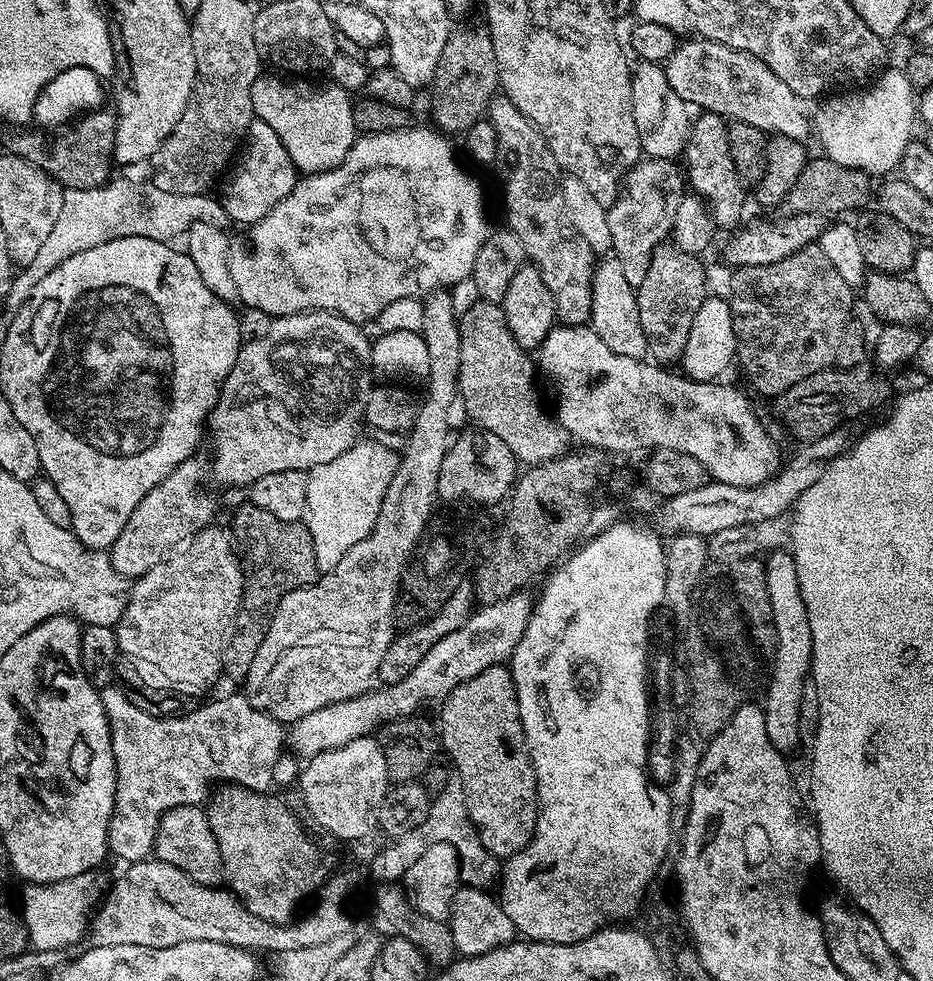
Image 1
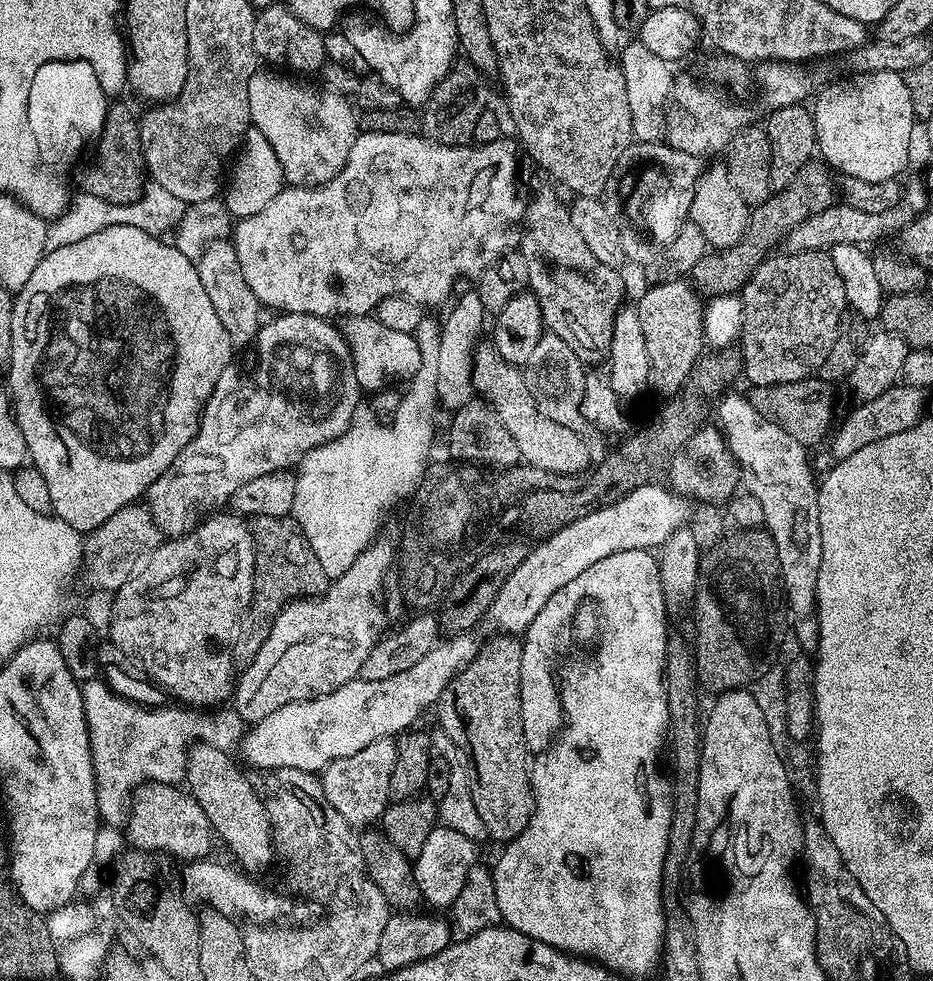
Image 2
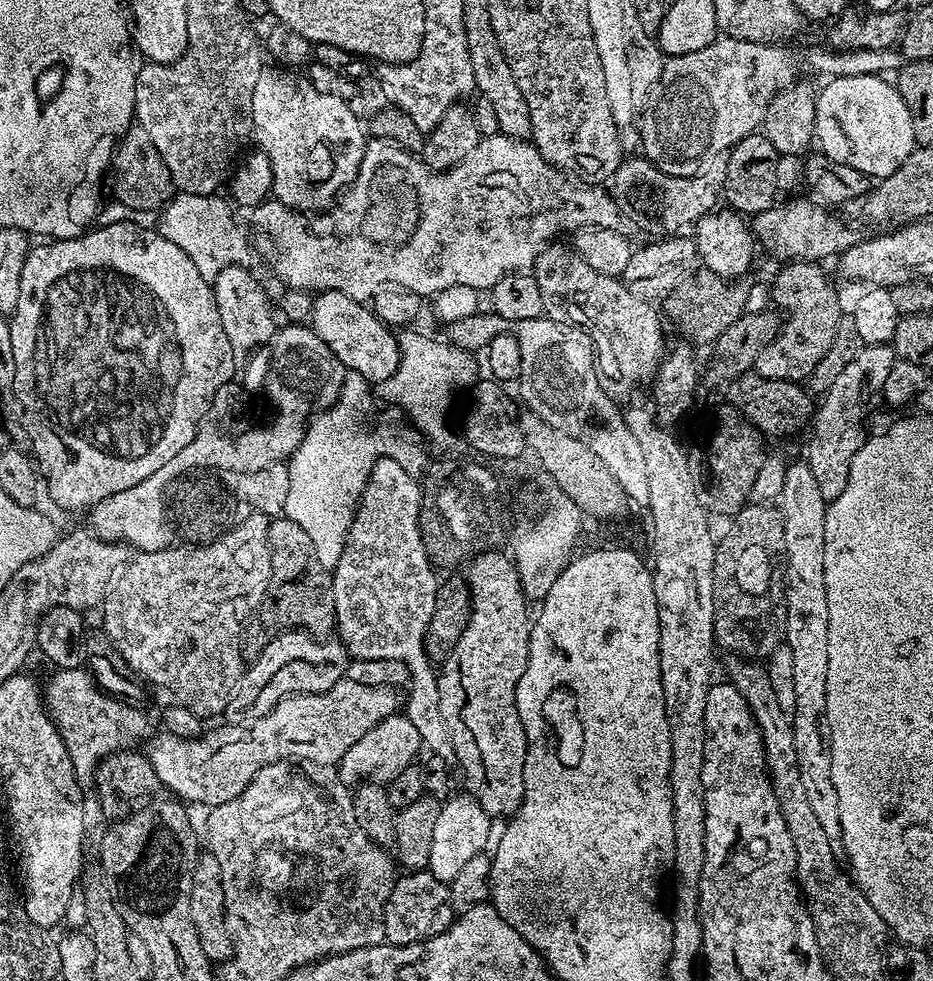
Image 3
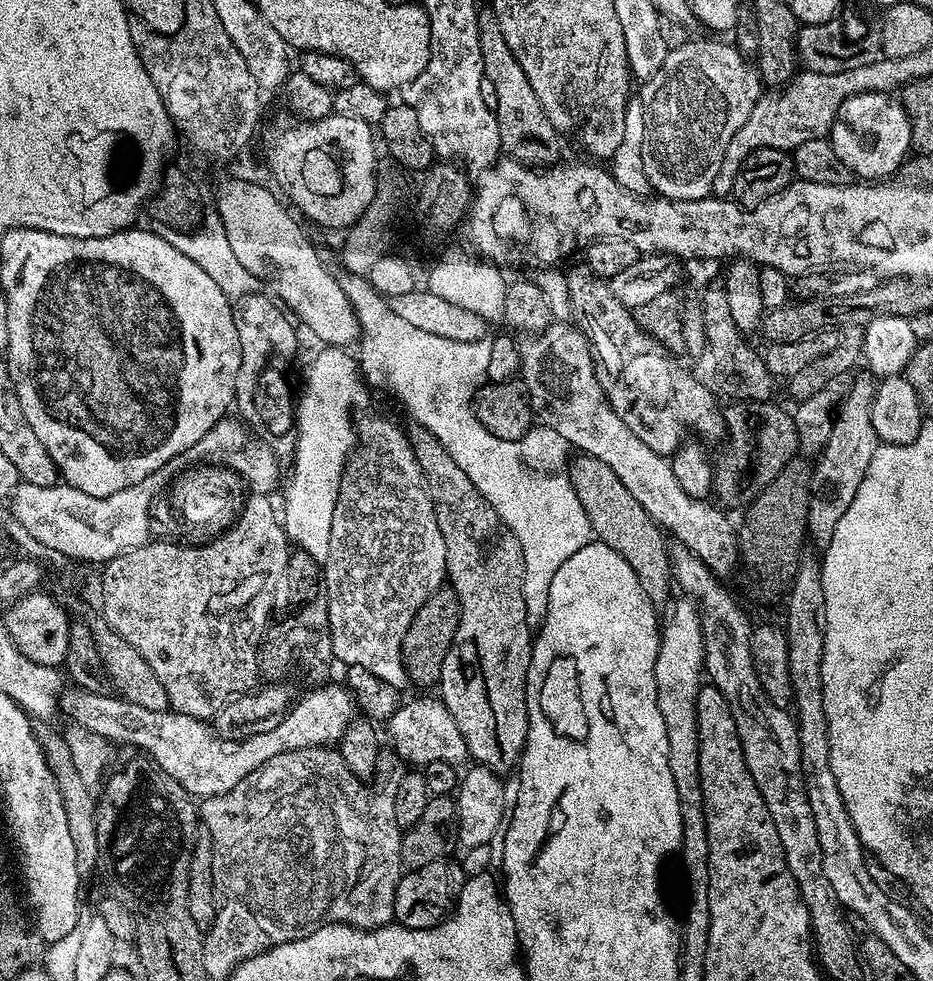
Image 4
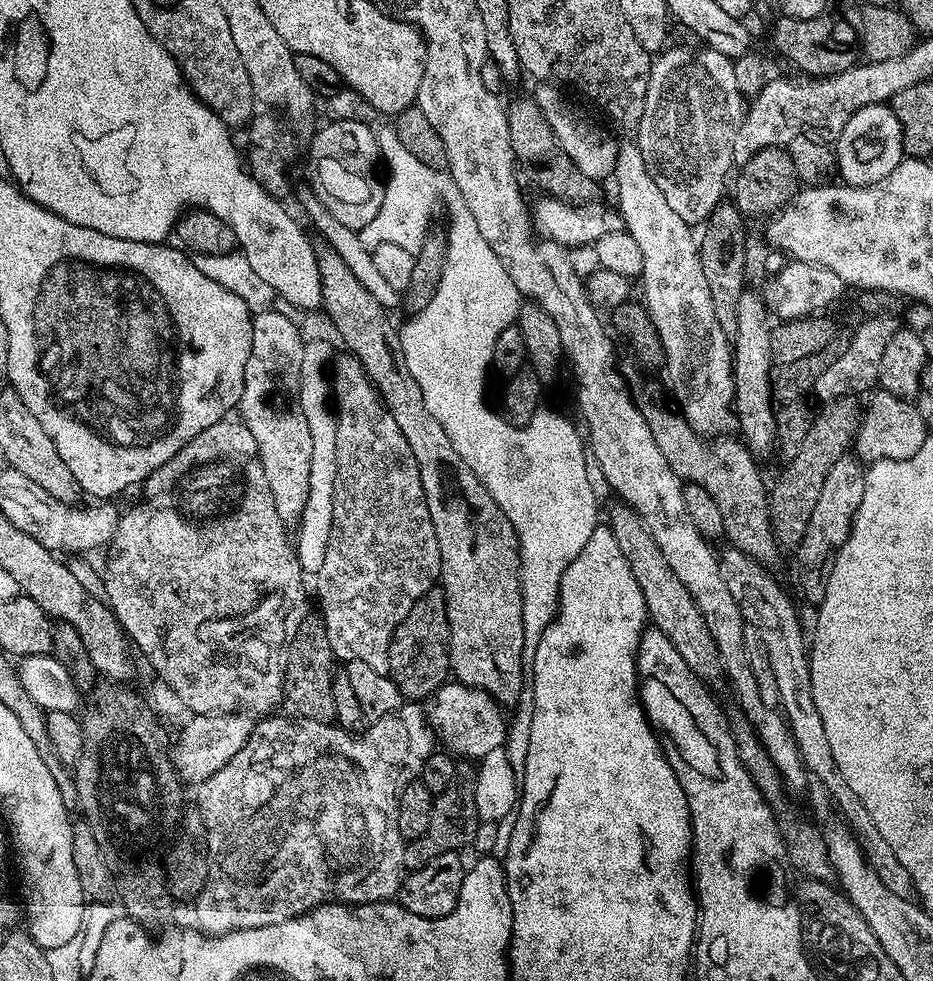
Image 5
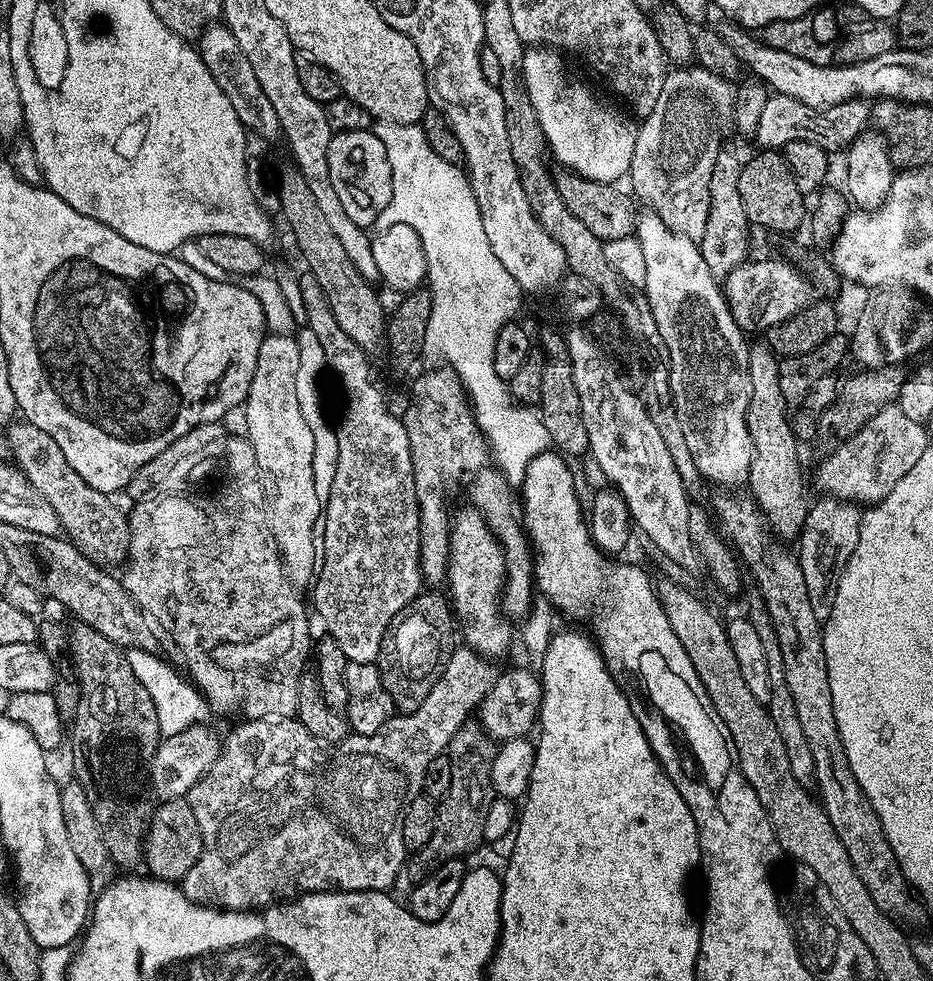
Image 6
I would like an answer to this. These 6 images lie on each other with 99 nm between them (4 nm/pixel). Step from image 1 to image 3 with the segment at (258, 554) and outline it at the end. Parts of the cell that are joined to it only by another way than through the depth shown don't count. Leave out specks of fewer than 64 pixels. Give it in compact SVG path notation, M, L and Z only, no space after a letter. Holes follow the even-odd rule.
M286 515L269 519L266 527L272 577L268 592L259 608L252 613L242 637L242 655L248 662L256 660L260 651L279 633L299 630L324 638L336 626L332 574L330 569L322 566L306 530L302 530L298 522L290 522Z

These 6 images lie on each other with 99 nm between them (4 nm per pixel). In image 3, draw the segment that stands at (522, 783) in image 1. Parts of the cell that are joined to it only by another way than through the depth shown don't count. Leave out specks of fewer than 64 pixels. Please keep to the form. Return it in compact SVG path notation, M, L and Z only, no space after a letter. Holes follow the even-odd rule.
M480 556L480 560L470 564L474 608L466 622L466 630L462 630L462 638L458 638L454 650L450 650L448 657L439 665L438 696L441 698L442 717L456 752L455 763L460 764L465 778L468 779L467 791L475 796L491 818L510 818L520 809L524 797L524 767L528 739L522 726L522 718L518 714L516 691L518 682L526 670L530 650L530 604L524 595L520 571L504 564L501 556Z

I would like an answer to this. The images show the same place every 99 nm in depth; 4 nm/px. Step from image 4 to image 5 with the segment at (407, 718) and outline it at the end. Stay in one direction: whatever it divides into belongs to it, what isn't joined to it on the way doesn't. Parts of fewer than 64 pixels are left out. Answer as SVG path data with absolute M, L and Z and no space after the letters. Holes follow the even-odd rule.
M445 682L444 685L433 692L430 697L432 705L426 708L426 719L434 733L435 739L440 740L445 749L451 752L453 757L469 756L473 762L490 753L490 750L501 747L504 740L504 712L505 709L497 704L491 696L477 688L467 688L459 682Z

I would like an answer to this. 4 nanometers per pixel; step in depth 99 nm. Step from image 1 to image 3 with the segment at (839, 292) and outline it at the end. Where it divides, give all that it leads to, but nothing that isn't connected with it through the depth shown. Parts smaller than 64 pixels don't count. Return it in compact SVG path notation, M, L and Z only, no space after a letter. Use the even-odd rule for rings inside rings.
M788 262L783 265L788 276L800 276L797 280L780 280L772 288L777 309L785 308L792 317L780 325L780 333L754 357L754 371L767 380L807 381L808 375L822 362L842 315L840 296L836 288L820 273L821 265L816 262ZM780 307L780 308L779 308Z

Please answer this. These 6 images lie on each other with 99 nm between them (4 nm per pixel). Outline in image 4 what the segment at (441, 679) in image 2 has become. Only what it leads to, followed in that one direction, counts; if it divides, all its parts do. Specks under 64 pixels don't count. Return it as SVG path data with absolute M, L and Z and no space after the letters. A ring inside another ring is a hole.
M329 682L312 690L297 704L295 701L274 730L245 736L243 740L224 740L205 721L181 712L155 712L134 706L134 702L126 702L115 694L85 692L83 688L75 686L69 689L69 692L67 689L63 693L62 710L68 714L72 724L80 724L117 745L133 744L136 747L133 749L155 760L156 765L166 770L166 774L170 774L170 778L174 778L174 782L184 787L193 798L217 796L230 790L246 774L258 770L258 766L283 752L335 745L358 712L347 687L343 683Z

